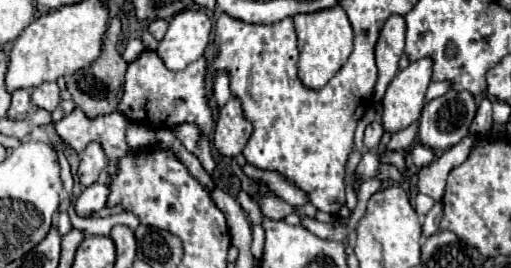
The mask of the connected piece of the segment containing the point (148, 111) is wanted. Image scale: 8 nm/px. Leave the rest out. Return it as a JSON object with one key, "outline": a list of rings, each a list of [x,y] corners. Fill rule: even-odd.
{"outline":[[[145,50],[127,68],[125,92],[117,112],[123,114],[129,122],[141,122],[147,128],[157,128],[157,124],[163,128],[195,124],[203,136],[209,134],[213,130],[213,116],[205,92],[205,58],[195,60],[181,72],[171,72],[155,52]]]}

